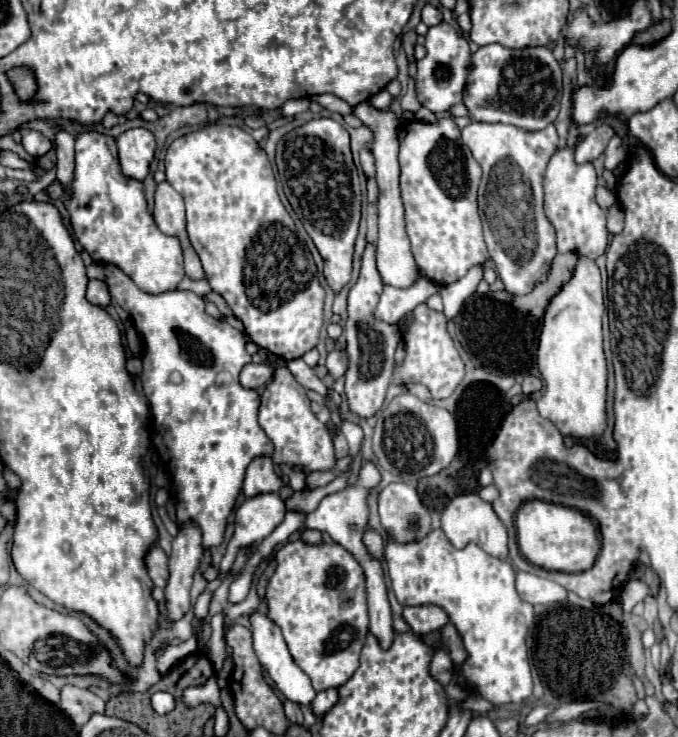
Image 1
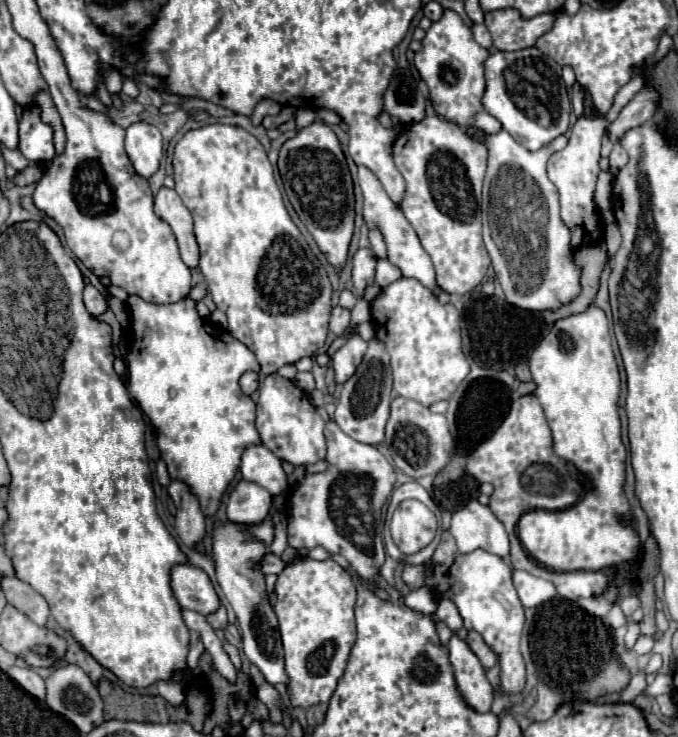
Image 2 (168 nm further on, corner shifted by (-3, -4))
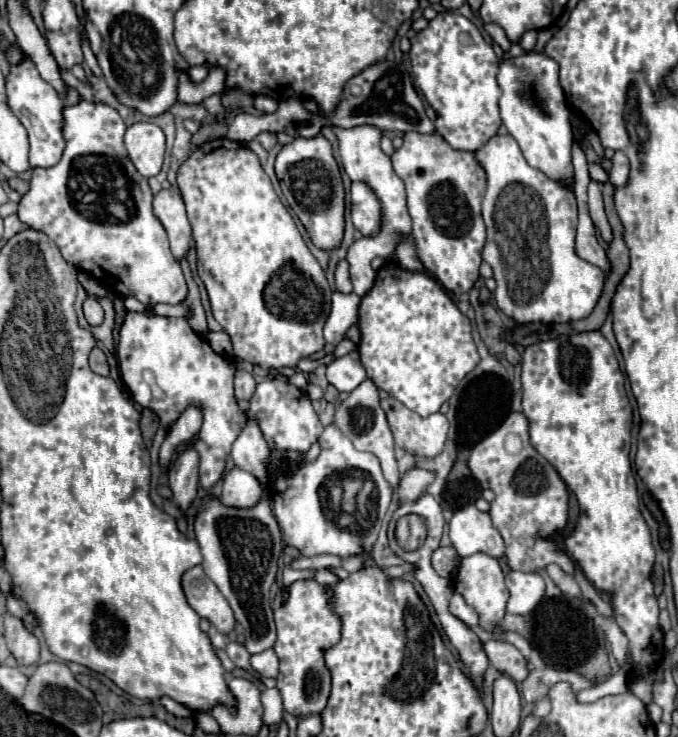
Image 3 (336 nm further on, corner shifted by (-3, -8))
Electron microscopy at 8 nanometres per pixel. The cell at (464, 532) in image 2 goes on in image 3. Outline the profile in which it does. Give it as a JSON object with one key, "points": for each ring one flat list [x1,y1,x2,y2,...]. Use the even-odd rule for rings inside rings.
{"points":[[473,504,457,510,449,522,449,538,461,558,483,552,493,558,505,554,505,544,499,530,493,526,487,512,477,510]]}

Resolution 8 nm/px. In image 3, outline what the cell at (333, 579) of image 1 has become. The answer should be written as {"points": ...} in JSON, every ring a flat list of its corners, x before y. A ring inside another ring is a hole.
{"points":[[315,578,311,580,297,580,287,586,287,598,279,610,275,610,275,624,277,624,277,642,275,654,279,658,279,676,277,676,277,690,283,698,283,710,293,716,309,716,319,714,327,706,329,692,331,692,331,672,325,664,325,650,333,648,341,642,341,618,335,612,335,606,329,602,331,592,325,584,319,584]]}

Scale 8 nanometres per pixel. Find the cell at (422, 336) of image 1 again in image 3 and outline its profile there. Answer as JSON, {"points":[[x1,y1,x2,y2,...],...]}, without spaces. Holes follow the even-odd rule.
{"points":[[393,260,379,268,373,288,361,300,359,326,359,354,367,376,419,416,439,412,457,382,479,362,469,320,439,282,425,272,407,272]]}

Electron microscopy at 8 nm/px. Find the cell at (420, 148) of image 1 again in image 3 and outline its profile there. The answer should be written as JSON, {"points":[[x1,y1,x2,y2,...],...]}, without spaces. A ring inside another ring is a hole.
{"points":[[405,132,403,146,391,156,397,176,405,182,407,208,413,220,413,240,417,244,419,260,425,270,453,296,469,292,479,278,481,250,485,244,485,226,481,220,481,200,485,196,485,170,473,152,461,152,451,148,439,132,421,134]]}

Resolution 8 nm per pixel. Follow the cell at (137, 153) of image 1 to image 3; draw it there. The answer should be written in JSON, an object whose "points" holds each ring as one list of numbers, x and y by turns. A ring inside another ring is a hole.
{"points":[[137,122,125,132,125,148,141,176,151,178,159,174,165,154,165,134,159,126]]}

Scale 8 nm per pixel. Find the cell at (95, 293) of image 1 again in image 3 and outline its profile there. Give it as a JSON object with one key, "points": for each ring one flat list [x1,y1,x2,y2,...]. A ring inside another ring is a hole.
{"points":[[87,296,87,300,83,302,83,312,91,326,97,326,103,322,103,308,95,296]]}

